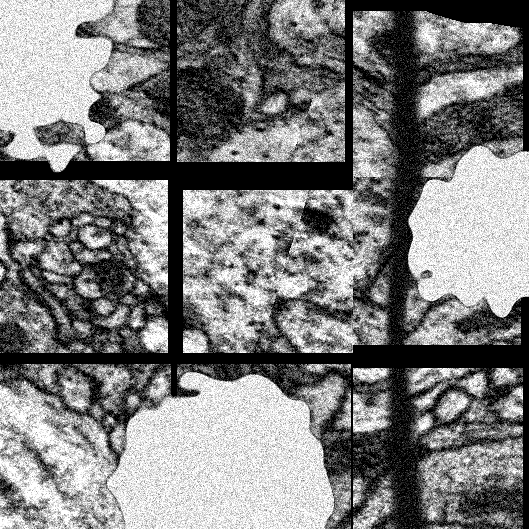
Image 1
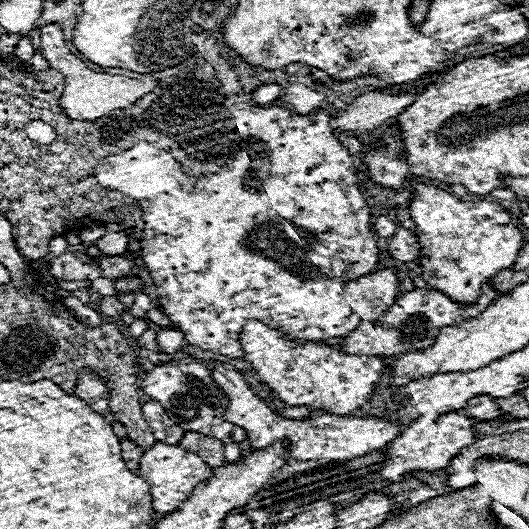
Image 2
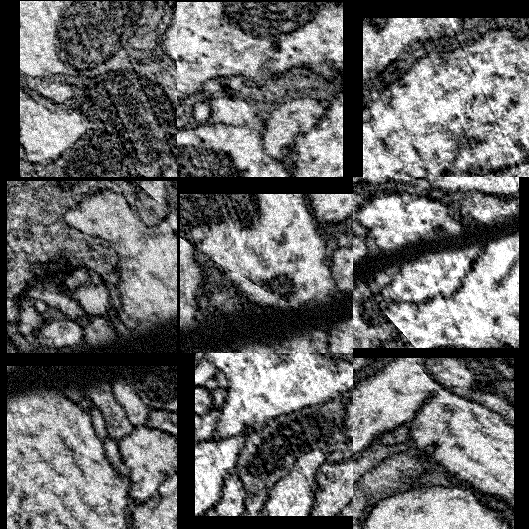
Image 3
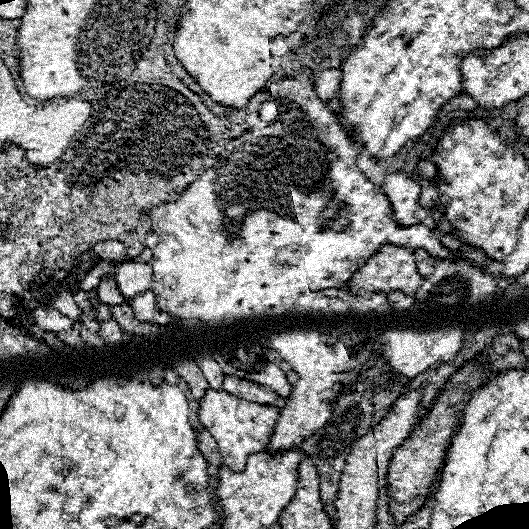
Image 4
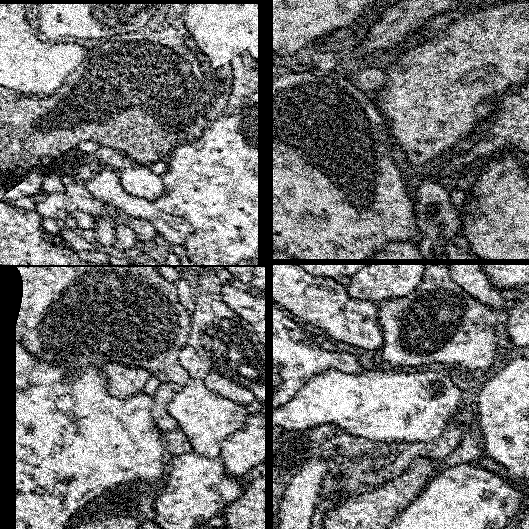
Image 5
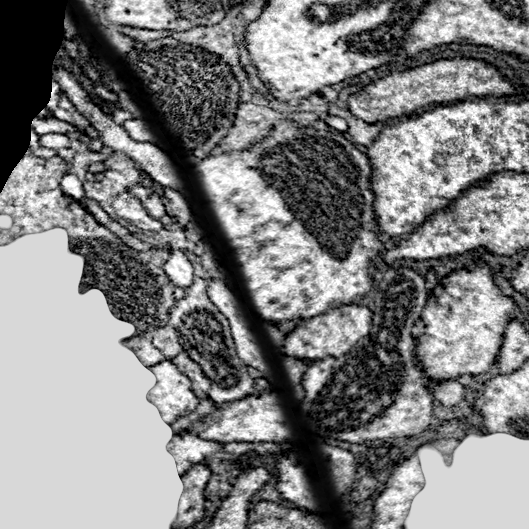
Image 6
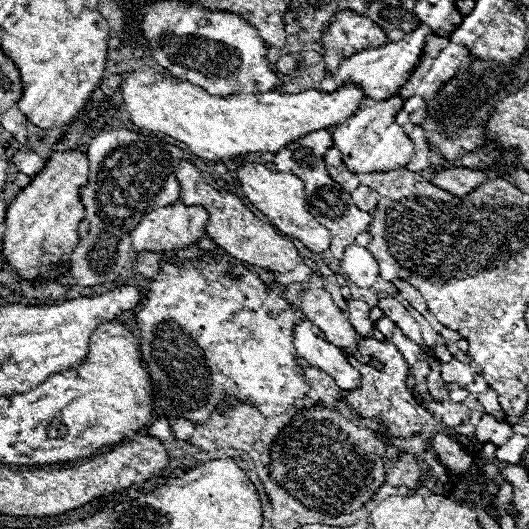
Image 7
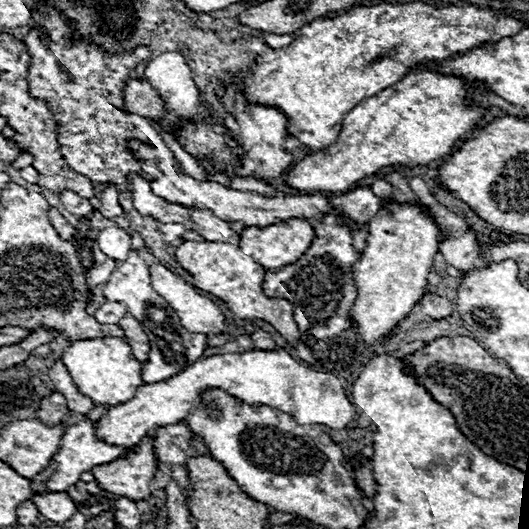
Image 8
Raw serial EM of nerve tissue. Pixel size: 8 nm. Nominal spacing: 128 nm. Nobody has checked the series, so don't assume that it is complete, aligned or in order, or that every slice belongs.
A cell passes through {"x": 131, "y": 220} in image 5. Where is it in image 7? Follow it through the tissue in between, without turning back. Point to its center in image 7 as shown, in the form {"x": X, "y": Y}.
{"x": 358, "y": 312}

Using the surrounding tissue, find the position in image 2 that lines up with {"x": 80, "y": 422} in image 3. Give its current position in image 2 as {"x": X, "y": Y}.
{"x": 105, "y": 437}

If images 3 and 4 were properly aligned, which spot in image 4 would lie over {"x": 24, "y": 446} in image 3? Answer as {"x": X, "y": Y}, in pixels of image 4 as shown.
{"x": 110, "y": 435}

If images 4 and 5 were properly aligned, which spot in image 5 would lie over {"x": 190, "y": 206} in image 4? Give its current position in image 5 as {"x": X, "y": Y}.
{"x": 205, "y": 138}

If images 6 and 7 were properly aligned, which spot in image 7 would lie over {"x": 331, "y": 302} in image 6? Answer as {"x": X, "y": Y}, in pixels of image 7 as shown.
{"x": 166, "y": 261}

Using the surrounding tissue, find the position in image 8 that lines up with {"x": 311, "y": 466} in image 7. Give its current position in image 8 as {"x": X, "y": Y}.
{"x": 125, "y": 8}

